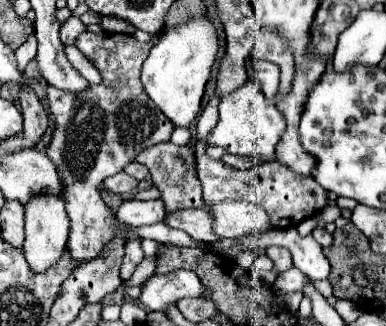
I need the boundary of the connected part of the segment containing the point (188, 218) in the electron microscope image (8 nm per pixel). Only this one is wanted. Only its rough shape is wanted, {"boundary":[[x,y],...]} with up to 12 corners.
{"boundary":[[178,210],[164,222],[194,240],[214,244],[208,210]]}

